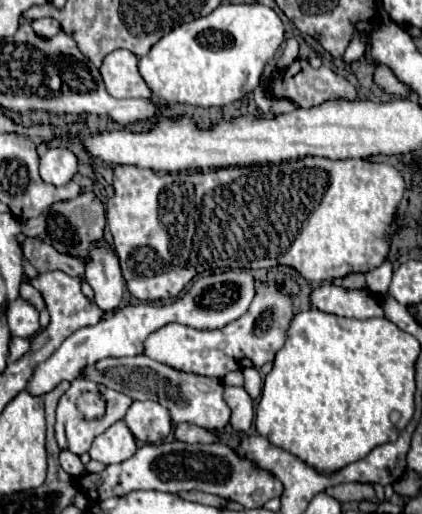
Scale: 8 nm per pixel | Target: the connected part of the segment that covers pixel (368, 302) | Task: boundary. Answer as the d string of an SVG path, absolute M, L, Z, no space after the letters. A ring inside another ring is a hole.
M325 283L313 289L309 299L315 309L339 317L353 317L353 319L383 317L379 299L375 299L369 291L345 291L337 285Z

